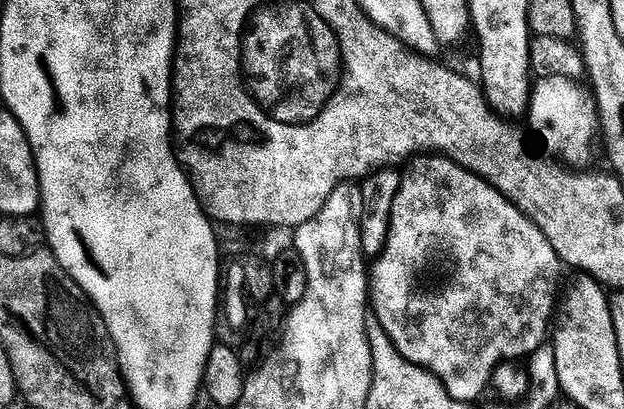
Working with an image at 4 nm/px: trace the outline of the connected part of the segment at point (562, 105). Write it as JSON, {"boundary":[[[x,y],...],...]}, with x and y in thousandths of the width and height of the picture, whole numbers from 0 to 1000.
{"boundary":[[[904,186],[864,191],[854,210],[846,257],[846,301],[859,306],[859,315],[872,330],[881,374],[933,413],[944,401],[941,394],[949,379],[949,345],[958,330],[960,271],[957,249],[944,225],[939,227],[925,208],[921,196]]]}

